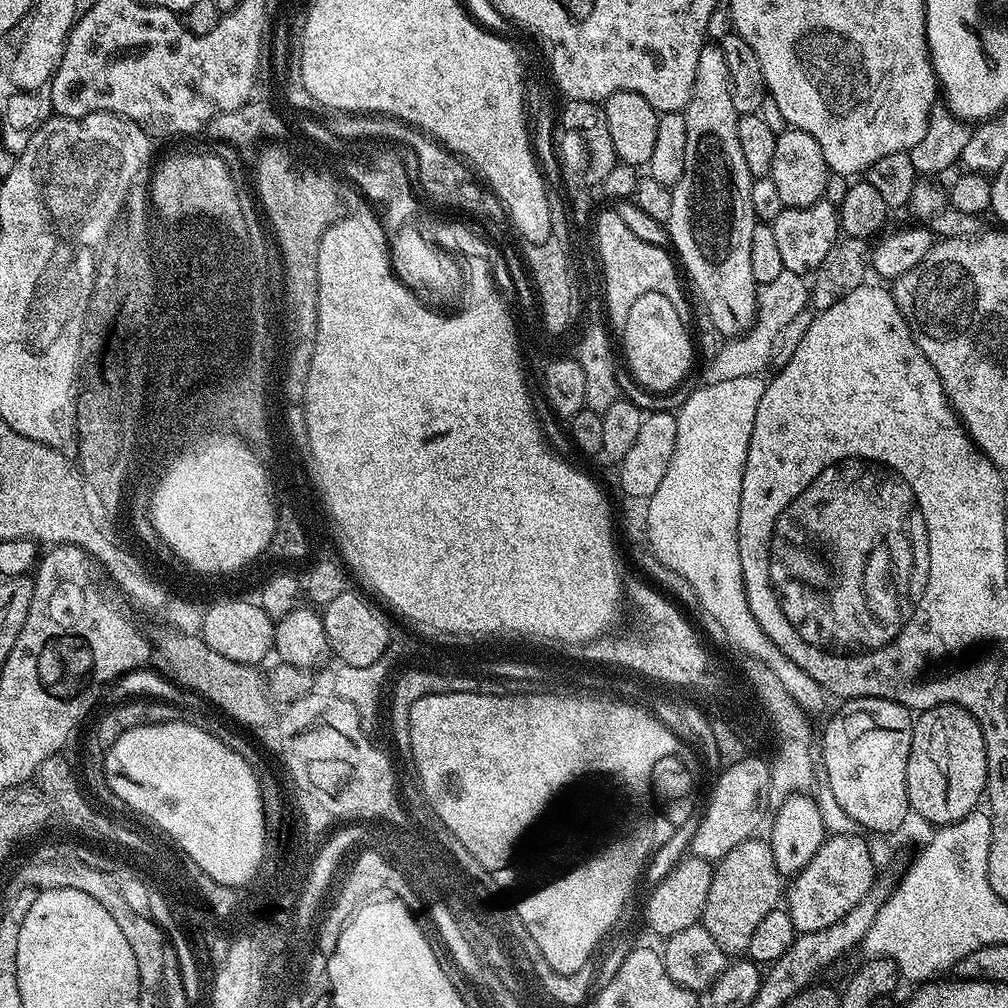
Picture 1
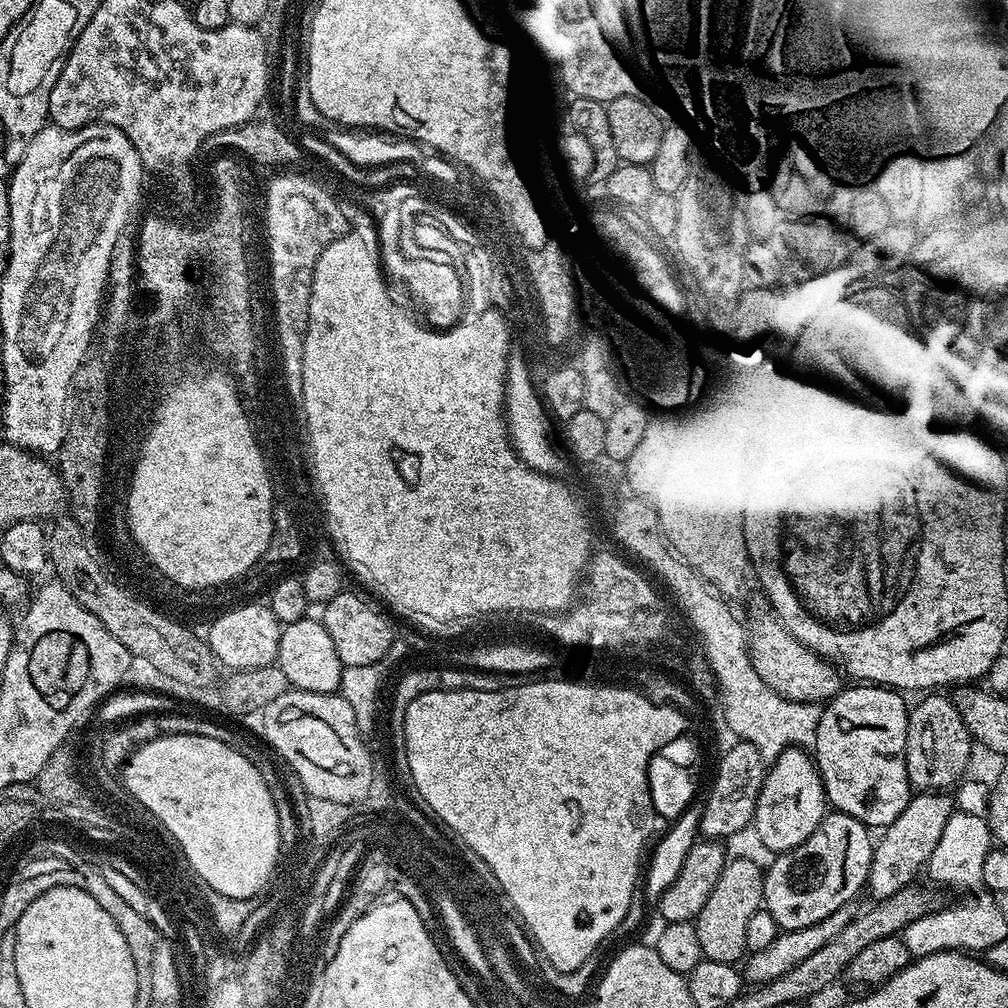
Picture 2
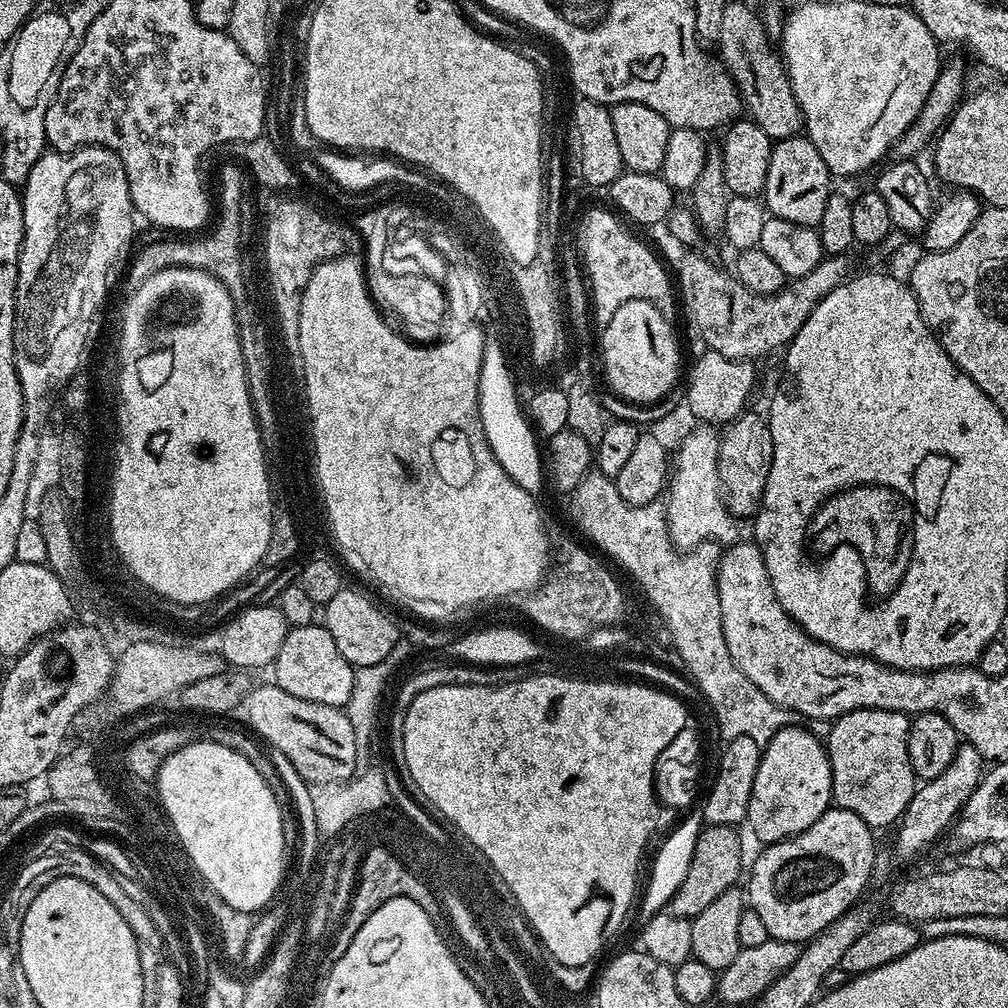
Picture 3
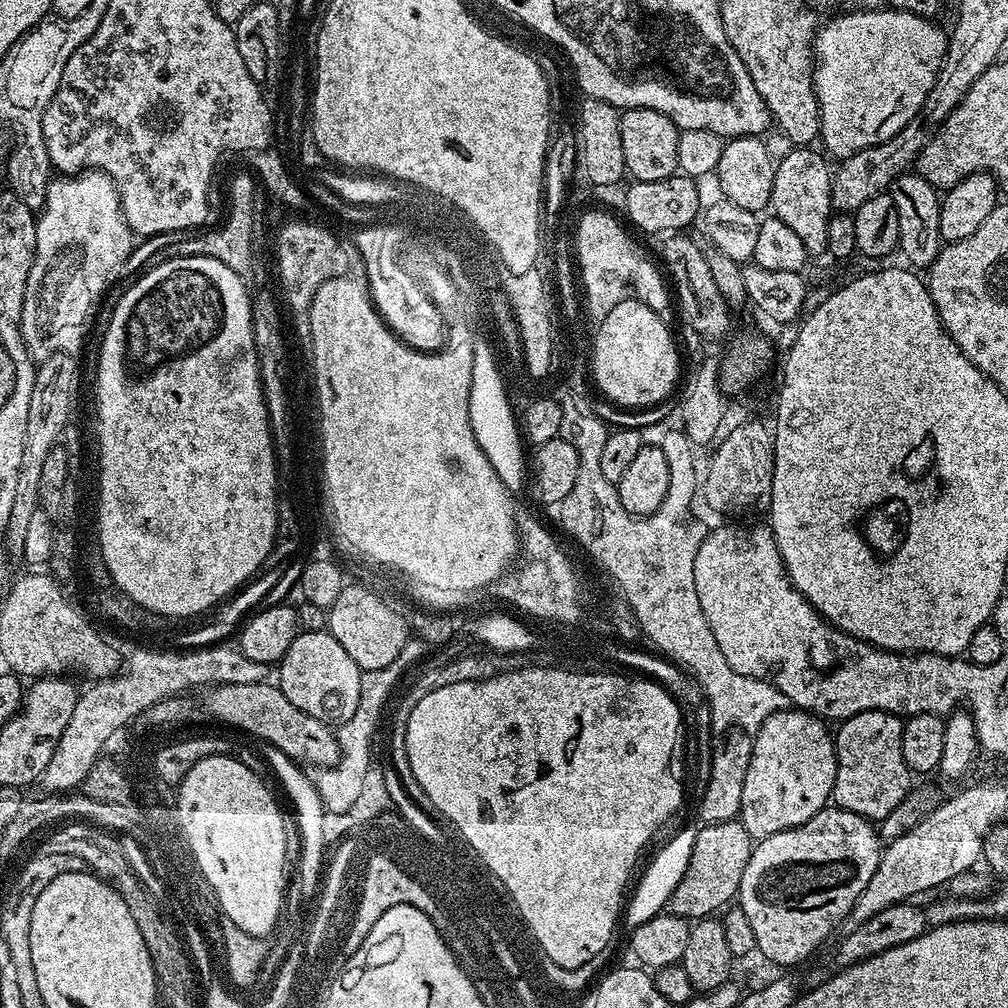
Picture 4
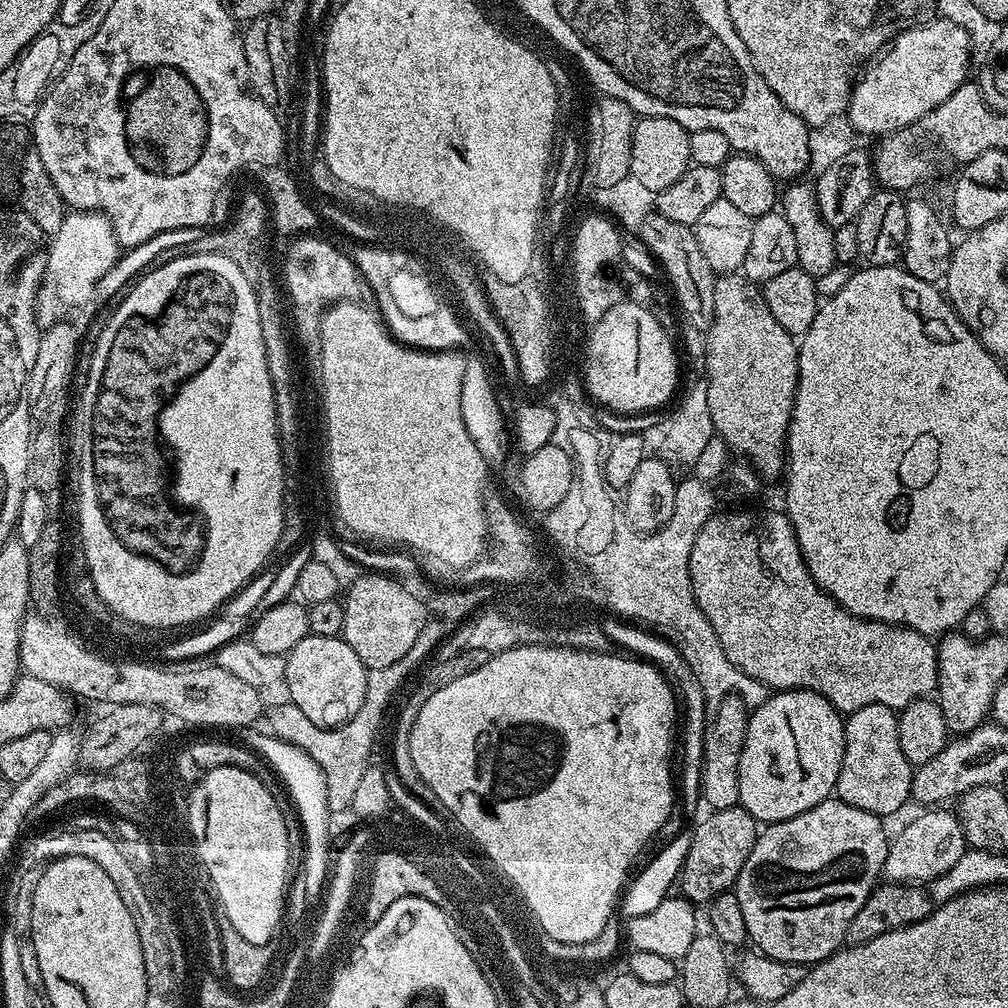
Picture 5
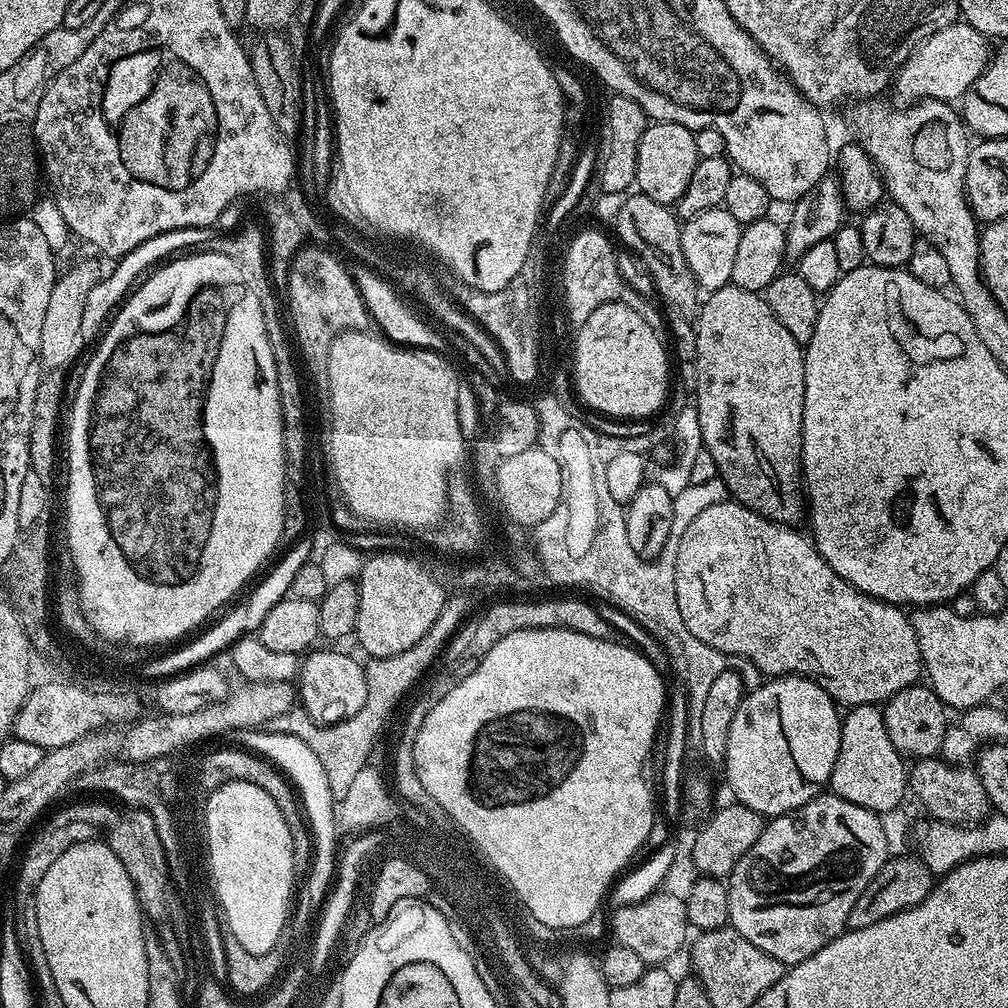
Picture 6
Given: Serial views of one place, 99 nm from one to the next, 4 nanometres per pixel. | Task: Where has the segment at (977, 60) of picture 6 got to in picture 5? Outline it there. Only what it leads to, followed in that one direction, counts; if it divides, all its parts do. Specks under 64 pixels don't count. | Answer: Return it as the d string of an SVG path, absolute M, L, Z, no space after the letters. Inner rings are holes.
M935 17L925 24L901 32L855 81L846 116L861 135L888 135L915 124L932 112L967 81L972 57L965 28L951 20Z

